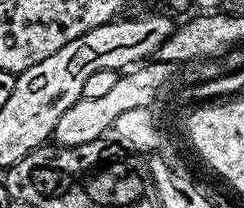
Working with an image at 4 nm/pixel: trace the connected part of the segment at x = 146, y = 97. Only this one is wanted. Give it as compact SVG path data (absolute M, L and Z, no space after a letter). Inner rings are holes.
M149 61L129 72L120 74L114 87L96 99L81 98L72 104L63 113L62 118L56 123L53 139L58 146L81 146L100 140L114 126L116 119L131 109L150 108L157 93L162 89L163 83L174 73L175 67L168 61Z

